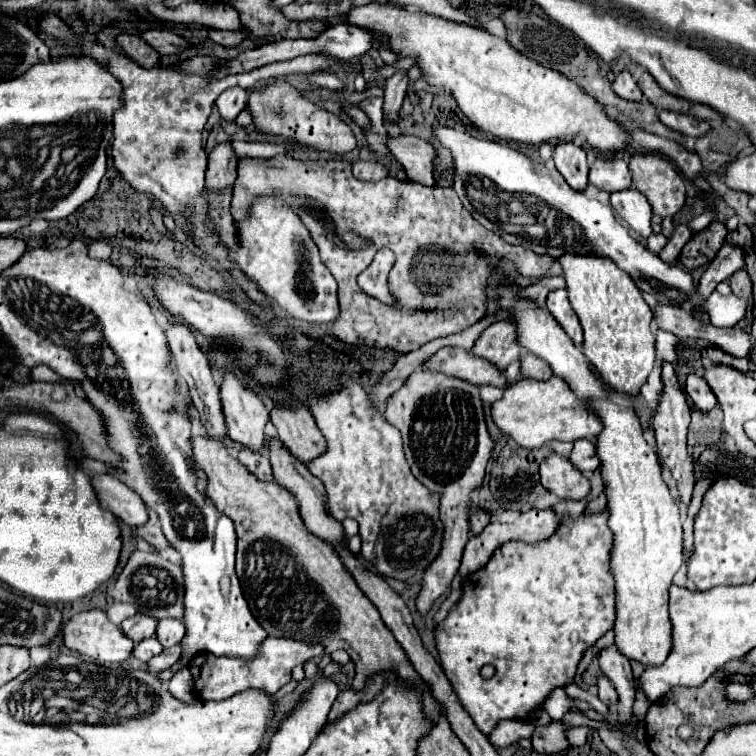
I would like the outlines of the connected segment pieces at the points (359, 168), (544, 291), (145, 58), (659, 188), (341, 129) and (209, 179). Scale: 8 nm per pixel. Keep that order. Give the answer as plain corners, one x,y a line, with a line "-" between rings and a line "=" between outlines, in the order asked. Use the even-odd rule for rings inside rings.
357,160
353,164
353,176
361,178
361,180
381,180
389,174
389,168
381,162
365,162
365,160
=
545,276
545,278
533,282
531,286
527,286
527,288
521,292
519,298
531,300
531,302
535,302
535,304
539,304
539,306
545,306
547,294
549,294
551,290
557,290
557,288
565,288
563,276
551,276
551,278
=
121,34
117,36
117,46
127,52
131,60
135,60
143,68
153,68
159,64
161,56
155,52
141,36
131,36
131,34
=
637,154
629,160
633,186
645,194
655,214
673,218
687,200
683,174
663,156
=
277,78
269,86
253,88
249,92
247,108
251,110
253,122
261,132
283,134
283,136
295,138
303,146
311,146
311,148
317,148
317,150
329,150
329,152
335,152
335,154
347,154
357,146
349,124
345,124
339,116
327,112
325,108
315,106
309,100
301,98
299,92
283,78
=
231,142
217,144
209,154
205,186
209,190
233,188
235,178
237,178
237,164
239,164
239,156
231,148

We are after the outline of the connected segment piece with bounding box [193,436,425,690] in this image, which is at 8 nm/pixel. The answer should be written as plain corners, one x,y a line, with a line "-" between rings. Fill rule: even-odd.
207,436
193,438
193,456
209,478
207,492
211,500
223,514
227,514
235,522
237,562
243,562
243,594
251,614
267,630
267,634
301,640
307,644
321,644
327,654
341,648
347,650
357,668
357,676
353,682
353,688
357,690
365,684
367,676
391,668
397,670
399,680
425,688
415,668
411,668
409,660
405,660
407,654
403,652
391,630
383,624
377,608
371,604
371,600
367,600
367,596
363,596
363,592
359,592
355,580
351,580
343,572
343,564
335,560
335,552
331,554
331,548
327,548
327,544
319,544
319,540
315,540
315,536
311,536
307,528
303,528
299,506
295,504
293,496
289,492
283,492
283,488
279,488
279,484
275,482
267,484
257,480
251,472
247,472
245,466
241,466
227,454
223,444
211,444
-
285,566
295,566
295,576
287,576

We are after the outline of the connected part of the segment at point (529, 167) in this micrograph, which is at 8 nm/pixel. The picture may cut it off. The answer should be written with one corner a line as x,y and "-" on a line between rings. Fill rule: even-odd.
435,126
437,138
443,146
447,146
453,154
455,172
453,172
453,190
457,192
463,206
471,212
471,216
495,232
509,244
519,244
539,254
551,254
559,258
563,252
579,252
579,254
599,254
611,258
621,270
625,270
643,292
653,294
659,304
679,306
687,312
703,310
709,314
711,324
717,328
737,326
747,312
747,300
735,298
733,294
721,296
717,290
711,296
701,298
697,294
697,284
693,276
685,272
677,264
665,264
657,254
647,250
635,238
629,236
629,228
625,228
615,216
609,204
601,204
599,200
589,200
583,192
573,190
563,176
545,164
535,164
523,152
503,146
495,140
475,138
465,132
457,132
447,126
-
567,228
581,228
581,240
567,242

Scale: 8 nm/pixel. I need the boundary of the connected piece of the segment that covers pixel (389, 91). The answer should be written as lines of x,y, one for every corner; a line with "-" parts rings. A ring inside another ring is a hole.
397,70
391,78
385,80
385,104
383,104
383,112
385,118
391,122
397,122
397,112
403,104
403,98
407,96
407,88
409,88
409,76
407,70

